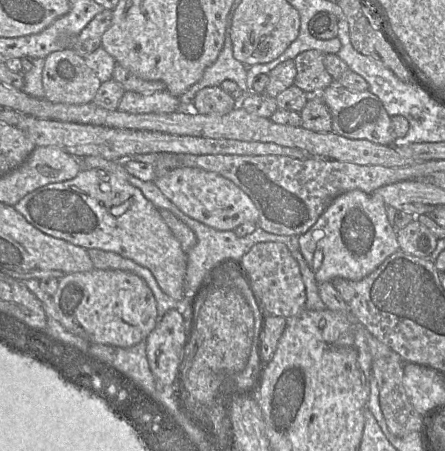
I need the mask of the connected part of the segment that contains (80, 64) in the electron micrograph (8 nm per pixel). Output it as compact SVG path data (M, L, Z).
M66 48L50 53L42 71L45 98L53 103L92 102L101 81L80 55Z

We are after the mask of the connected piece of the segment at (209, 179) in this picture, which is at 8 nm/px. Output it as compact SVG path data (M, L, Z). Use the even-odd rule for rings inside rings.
M180 167L159 175L153 182L184 214L216 230L234 231L245 222L259 222L258 210L251 198L232 181L215 172Z

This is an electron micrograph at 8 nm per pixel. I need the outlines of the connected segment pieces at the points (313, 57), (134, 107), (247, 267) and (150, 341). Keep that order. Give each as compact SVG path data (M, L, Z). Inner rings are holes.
M307 50L294 58L297 75L294 84L308 93L315 95L334 83L334 79L324 66L325 53L319 50Z
M167 90L142 94L125 91L118 105L118 110L132 114L175 112L180 107L180 99Z
M280 242L257 243L240 261L239 271L269 315L292 318L305 309L306 290L300 267L285 244Z
M171 309L146 338L146 354L156 382L171 386L182 354L186 329L182 314Z

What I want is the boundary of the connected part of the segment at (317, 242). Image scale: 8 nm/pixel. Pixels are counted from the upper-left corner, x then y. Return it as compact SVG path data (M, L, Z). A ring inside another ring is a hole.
M352 190L338 196L304 234L298 236L302 255L312 269L318 283L335 278L358 281L376 270L388 257L400 250L397 231L389 223L387 205L379 195Z

